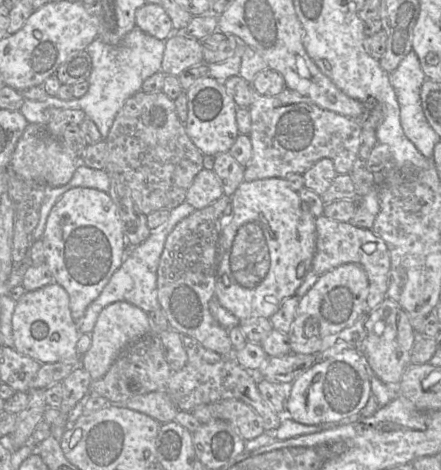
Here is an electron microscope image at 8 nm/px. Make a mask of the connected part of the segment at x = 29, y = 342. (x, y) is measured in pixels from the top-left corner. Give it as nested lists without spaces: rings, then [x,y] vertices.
[[[58,283],[26,291],[16,303],[12,316],[14,348],[41,364],[66,362],[80,365],[77,342],[82,333],[70,310],[70,297]]]

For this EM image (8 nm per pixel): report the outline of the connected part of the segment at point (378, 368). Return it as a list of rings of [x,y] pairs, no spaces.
[[[386,297],[373,311],[366,314],[365,328],[366,336],[360,352],[383,383],[398,386],[405,368],[410,363],[410,353],[418,338],[407,313],[397,302]]]

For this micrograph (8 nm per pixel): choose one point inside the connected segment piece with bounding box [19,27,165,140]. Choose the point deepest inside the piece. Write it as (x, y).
(118, 71)

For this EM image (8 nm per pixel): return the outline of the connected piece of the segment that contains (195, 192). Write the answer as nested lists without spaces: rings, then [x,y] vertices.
[[[202,169],[187,191],[186,202],[196,210],[212,204],[224,194],[221,180],[213,170]]]

